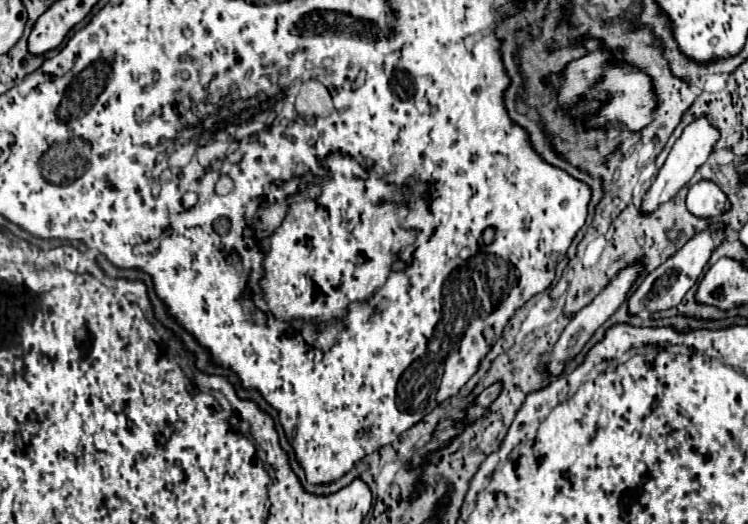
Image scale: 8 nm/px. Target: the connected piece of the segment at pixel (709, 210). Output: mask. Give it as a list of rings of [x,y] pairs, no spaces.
[[[699,181],[689,189],[687,209],[699,219],[711,219],[731,209],[727,195],[711,181]]]

